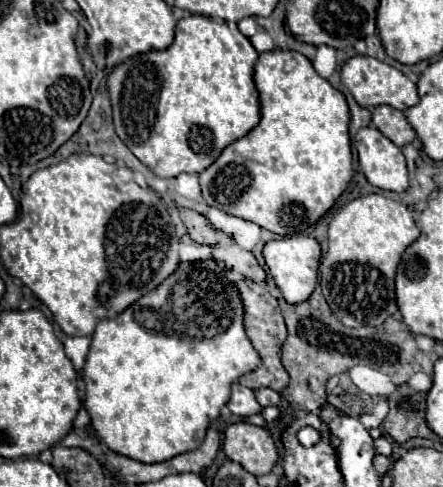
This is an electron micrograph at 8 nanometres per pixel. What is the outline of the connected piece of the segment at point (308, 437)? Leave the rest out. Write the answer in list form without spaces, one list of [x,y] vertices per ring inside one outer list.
[[[306,426],[296,433],[296,439],[300,441],[300,445],[312,447],[312,445],[316,445],[320,441],[320,433],[314,427]]]

